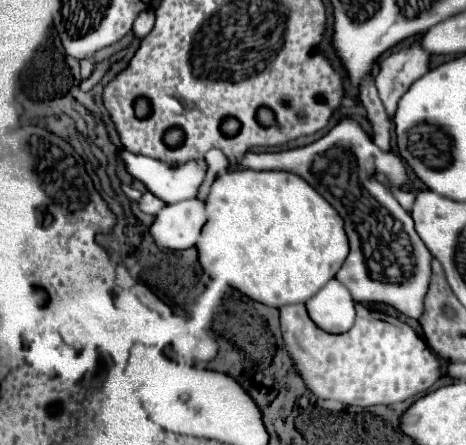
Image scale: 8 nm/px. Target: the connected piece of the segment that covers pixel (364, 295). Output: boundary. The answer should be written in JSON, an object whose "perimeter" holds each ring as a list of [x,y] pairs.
{"perimeter":[[[342,118],[326,136],[308,146],[264,154],[248,152],[242,164],[250,170],[292,172],[312,184],[344,220],[350,254],[336,278],[350,290],[352,298],[358,302],[384,302],[410,318],[420,318],[432,254],[416,234],[412,216],[374,178],[376,172],[384,172],[394,186],[410,186],[406,166],[398,156],[384,154],[356,120]]]}

